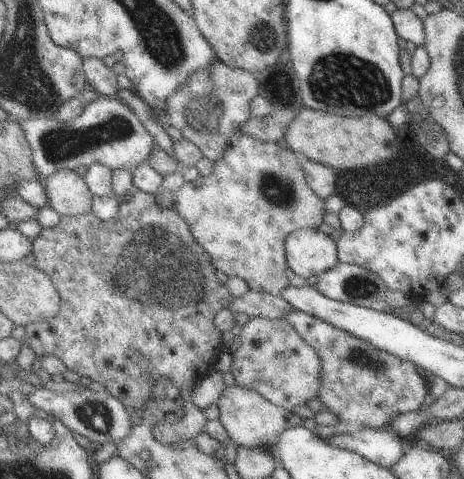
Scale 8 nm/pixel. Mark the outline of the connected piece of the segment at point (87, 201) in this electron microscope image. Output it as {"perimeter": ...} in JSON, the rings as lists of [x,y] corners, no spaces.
{"perimeter":[[[60,169],[44,179],[48,203],[61,216],[82,216],[92,211],[92,193],[86,179],[75,170]]]}

